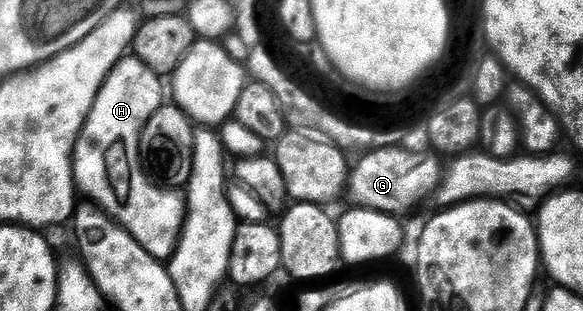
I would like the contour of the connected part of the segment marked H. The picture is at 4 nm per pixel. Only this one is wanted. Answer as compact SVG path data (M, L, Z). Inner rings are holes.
M133 57L120 60L110 70L110 76L104 81L85 123L82 124L82 134L74 147L74 182L77 190L86 194L83 196L87 200L99 204L153 259L168 261L174 256L178 238L182 235L182 226L186 224L186 200L177 190L167 189L157 182L150 183L151 176L144 170L138 158L138 137L152 113L164 106L162 83L163 80L156 73L152 73L148 65Z

